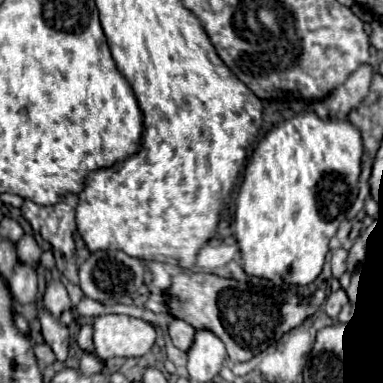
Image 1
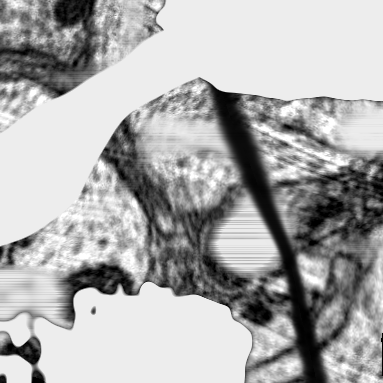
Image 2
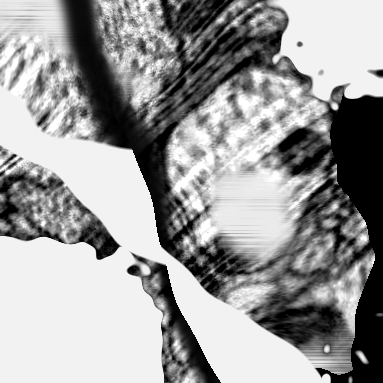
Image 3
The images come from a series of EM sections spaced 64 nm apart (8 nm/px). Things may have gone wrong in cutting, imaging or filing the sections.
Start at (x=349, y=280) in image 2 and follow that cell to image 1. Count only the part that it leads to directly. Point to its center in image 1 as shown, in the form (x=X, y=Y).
(x=25, y=283)

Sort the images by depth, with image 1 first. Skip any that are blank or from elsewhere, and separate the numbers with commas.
1, 3, 2

